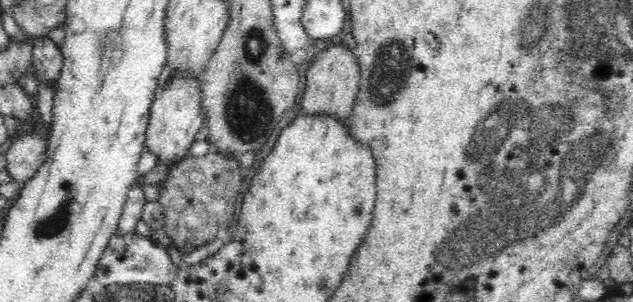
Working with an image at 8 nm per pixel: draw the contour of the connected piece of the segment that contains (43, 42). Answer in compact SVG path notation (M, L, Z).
M47 35L33 37L31 70L38 84L56 83L62 70L61 48Z

